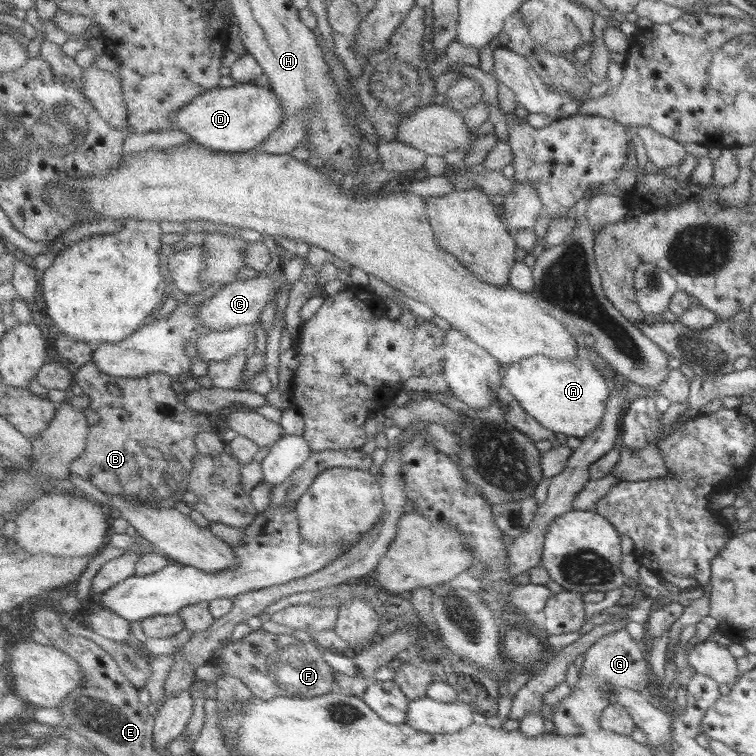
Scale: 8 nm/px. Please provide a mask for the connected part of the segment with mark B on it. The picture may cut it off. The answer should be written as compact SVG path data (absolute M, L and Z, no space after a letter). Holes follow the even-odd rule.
M95 362L79 369L76 383L92 398L90 410L101 418L100 424L92 424L86 453L72 464L72 474L91 484L108 496L122 496L152 508L174 508L178 502L184 502L184 494L192 484L192 472L196 467L196 458L200 456L196 436L202 432L218 432L210 414L200 413L190 408L181 392L176 392L172 384L173 376L168 372L155 372L146 376L112 376L105 373ZM118 384L123 394L116 396L110 392L110 386Z

